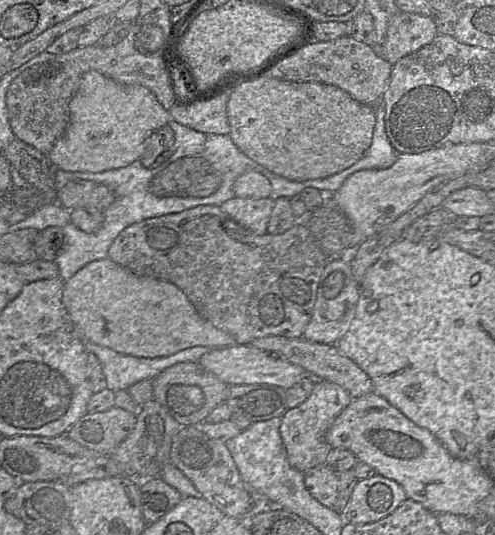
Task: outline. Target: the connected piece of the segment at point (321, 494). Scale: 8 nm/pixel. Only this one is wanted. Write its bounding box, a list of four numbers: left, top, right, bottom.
[304,464,338,508]

